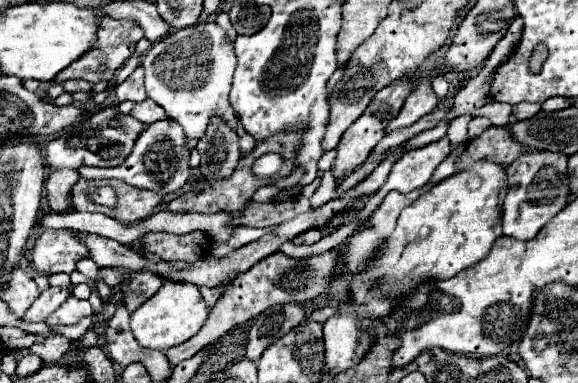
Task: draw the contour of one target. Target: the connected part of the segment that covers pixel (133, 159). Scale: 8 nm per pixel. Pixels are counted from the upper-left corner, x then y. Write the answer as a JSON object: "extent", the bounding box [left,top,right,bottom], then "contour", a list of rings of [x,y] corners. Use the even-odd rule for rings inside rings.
{"extent":[78,119,190,195],"contour":[[[162,119],[162,121],[148,125],[148,131],[144,131],[144,135],[140,135],[140,139],[136,139],[132,155],[120,167],[104,171],[104,169],[94,169],[94,167],[82,165],[78,169],[78,173],[80,173],[80,177],[86,177],[86,179],[112,179],[114,177],[114,179],[126,181],[132,187],[150,189],[150,191],[168,195],[186,185],[186,181],[190,177],[188,157],[190,157],[190,151],[186,147],[186,135],[184,135],[182,127],[178,123],[172,123],[172,119]]]}

